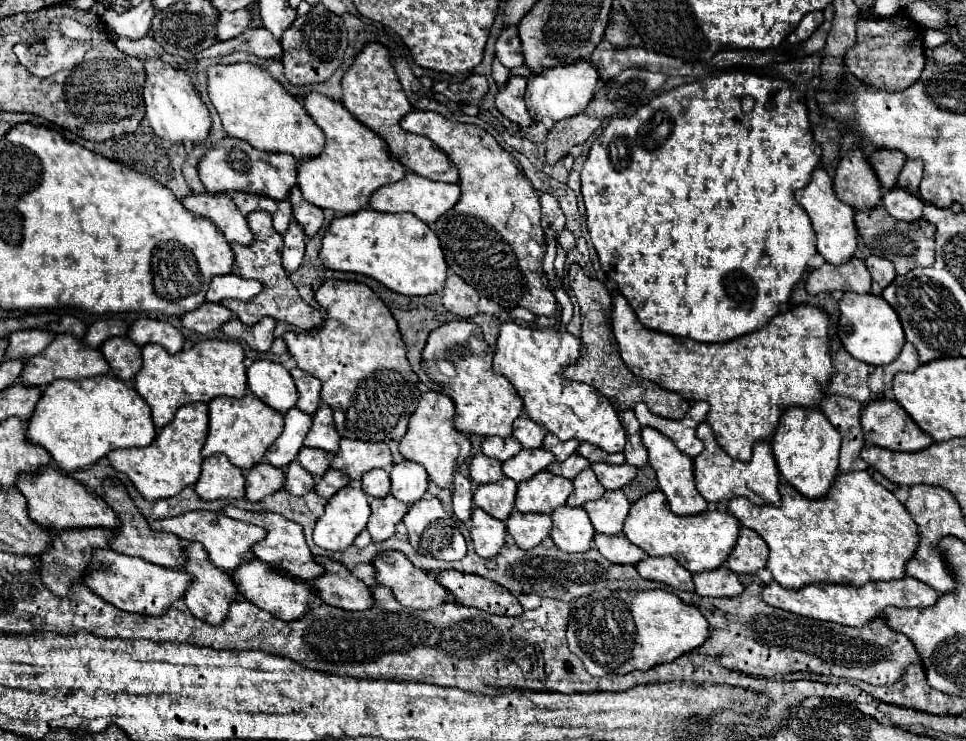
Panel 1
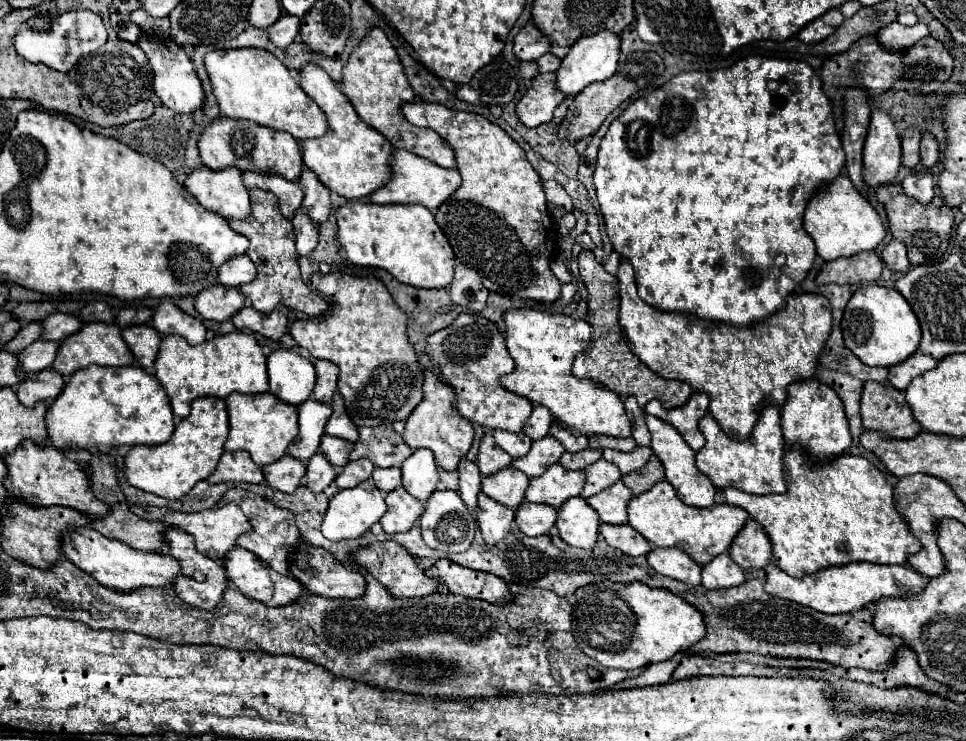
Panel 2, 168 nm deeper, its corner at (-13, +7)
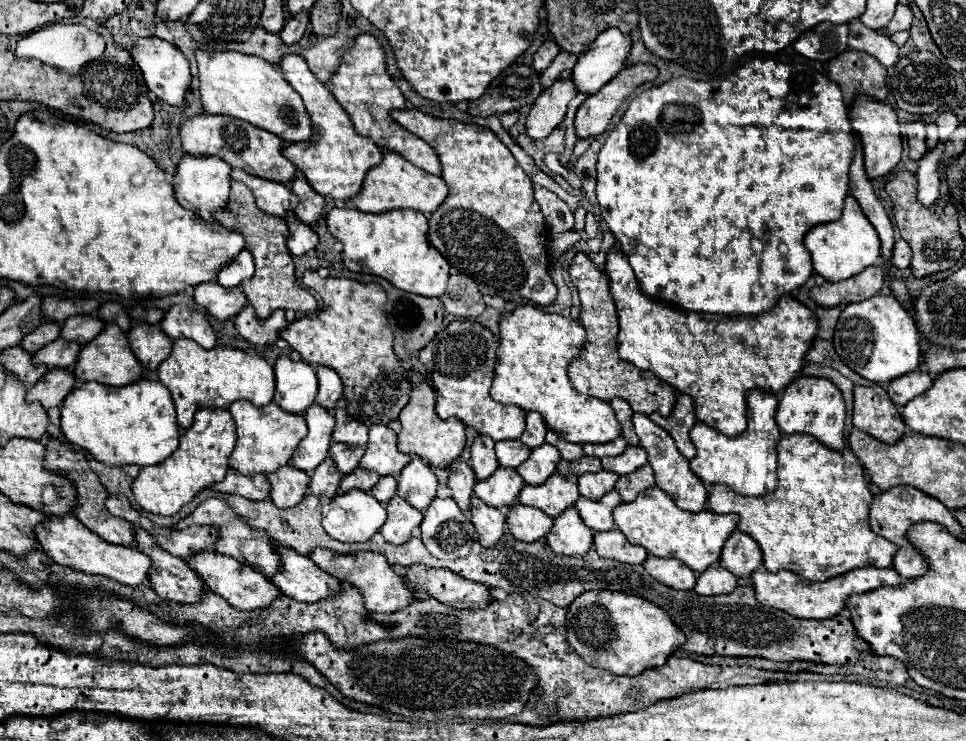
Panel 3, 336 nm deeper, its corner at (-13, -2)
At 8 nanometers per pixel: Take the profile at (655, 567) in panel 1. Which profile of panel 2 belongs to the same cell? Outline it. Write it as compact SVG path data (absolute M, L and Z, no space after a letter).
M652 549L646 555L650 567L654 571L658 571L660 575L684 581L688 585L698 585L700 583L700 571L702 567L698 563L694 563L692 559L688 559L688 555L684 555L684 551L668 551L668 549Z

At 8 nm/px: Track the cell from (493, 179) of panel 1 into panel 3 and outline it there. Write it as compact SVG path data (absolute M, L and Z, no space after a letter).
M414 108L392 110L392 118L408 132L428 142L442 160L442 178L446 180L450 194L428 220L428 238L432 246L450 262L452 268L466 276L472 276L482 294L498 294L508 302L530 300L538 306L550 306L556 300L556 286L548 274L548 228L544 224L540 206L534 200L532 180L516 164L512 152L504 148L504 144L486 126L434 118Z

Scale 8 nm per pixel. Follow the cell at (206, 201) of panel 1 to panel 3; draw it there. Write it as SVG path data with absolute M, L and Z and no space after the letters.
M184 156L182 162L178 164L178 174L174 178L176 200L186 210L198 214L202 220L212 222L214 220L214 212L228 208L230 182L232 182L230 172L232 172L232 168L224 160L220 160L220 158L192 158L192 156Z

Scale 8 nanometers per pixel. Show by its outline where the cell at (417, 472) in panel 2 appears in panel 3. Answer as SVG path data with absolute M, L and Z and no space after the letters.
M414 456L410 464L402 470L402 482L398 486L398 494L414 508L424 512L430 506L430 500L436 496L438 480L428 464L422 458Z

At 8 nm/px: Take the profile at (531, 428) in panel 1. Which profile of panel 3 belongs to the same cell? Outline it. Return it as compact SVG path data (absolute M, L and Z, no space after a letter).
M528 412L528 416L526 416L526 430L520 436L520 440L528 448L536 448L536 446L542 446L544 444L546 432L548 432L548 428L546 428L542 416L538 412Z

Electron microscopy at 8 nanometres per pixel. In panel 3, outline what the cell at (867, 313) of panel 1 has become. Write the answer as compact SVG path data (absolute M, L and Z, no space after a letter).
M876 294L864 302L846 304L842 308L834 332L834 348L848 368L876 384L914 372L920 364L920 332L916 322L894 296L884 294Z

